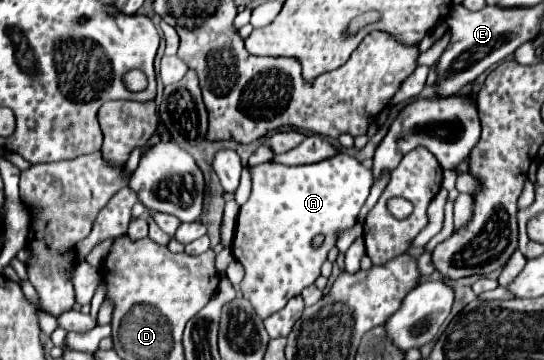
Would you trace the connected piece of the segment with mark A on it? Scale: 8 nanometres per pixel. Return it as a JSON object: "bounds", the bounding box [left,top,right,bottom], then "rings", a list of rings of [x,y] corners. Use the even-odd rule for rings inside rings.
{"bounds":[231,152,373,318],"rings":[[[343,152],[309,166],[259,164],[251,168],[251,176],[253,190],[239,210],[231,250],[245,268],[241,294],[261,318],[267,318],[321,276],[321,264],[339,234],[357,224],[359,210],[373,186],[373,176],[361,162]],[[317,234],[323,234],[325,242],[315,250],[311,240]]]}

